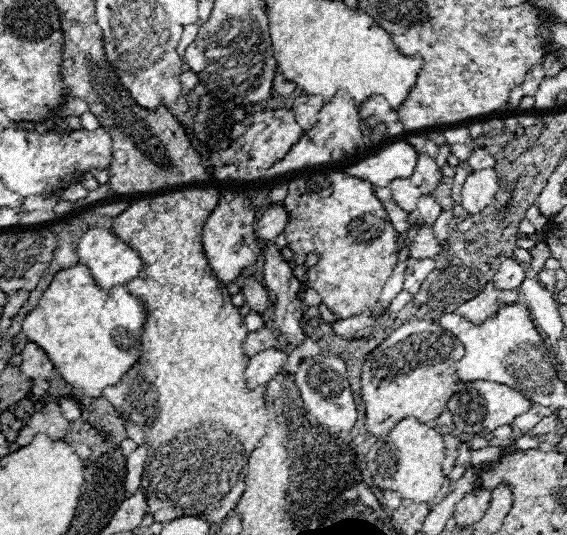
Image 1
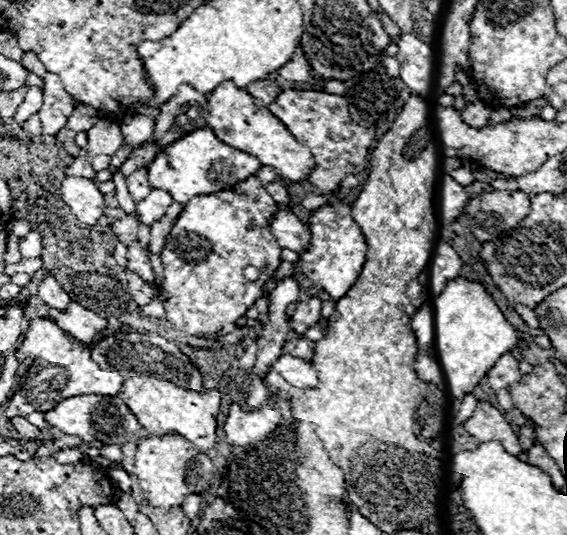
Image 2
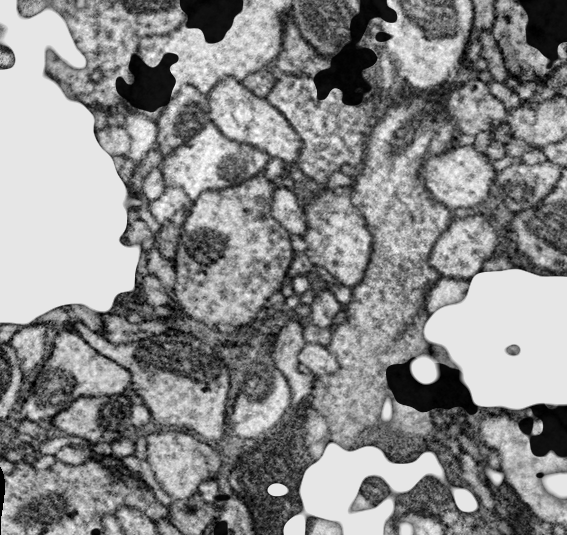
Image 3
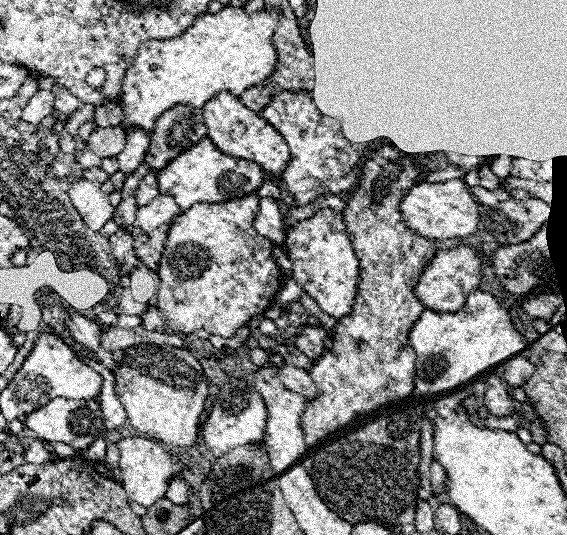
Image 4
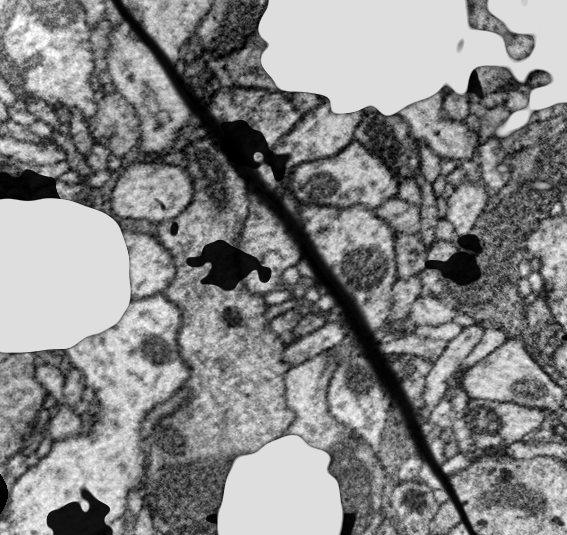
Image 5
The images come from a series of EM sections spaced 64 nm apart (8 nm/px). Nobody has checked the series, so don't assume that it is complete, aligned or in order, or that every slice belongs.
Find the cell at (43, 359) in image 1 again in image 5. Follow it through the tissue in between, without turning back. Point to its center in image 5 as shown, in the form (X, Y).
(49, 376)

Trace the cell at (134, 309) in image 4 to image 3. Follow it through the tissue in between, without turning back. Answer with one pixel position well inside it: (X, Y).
(158, 295)

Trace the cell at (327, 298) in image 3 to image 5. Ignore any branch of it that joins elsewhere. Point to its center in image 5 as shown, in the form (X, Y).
(283, 324)

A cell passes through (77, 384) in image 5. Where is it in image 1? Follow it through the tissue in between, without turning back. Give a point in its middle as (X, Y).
(48, 420)

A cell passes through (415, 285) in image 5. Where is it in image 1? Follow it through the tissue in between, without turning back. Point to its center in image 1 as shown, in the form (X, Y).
(425, 246)

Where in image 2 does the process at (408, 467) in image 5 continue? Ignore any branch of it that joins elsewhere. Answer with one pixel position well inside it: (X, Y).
(191, 506)

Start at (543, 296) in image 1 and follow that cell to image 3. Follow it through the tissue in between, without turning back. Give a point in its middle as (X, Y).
(30, 343)

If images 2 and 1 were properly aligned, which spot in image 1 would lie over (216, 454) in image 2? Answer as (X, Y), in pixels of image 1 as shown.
(366, 443)

